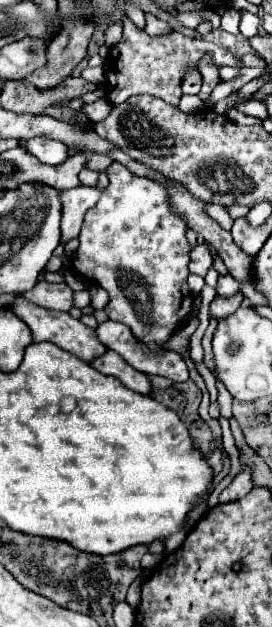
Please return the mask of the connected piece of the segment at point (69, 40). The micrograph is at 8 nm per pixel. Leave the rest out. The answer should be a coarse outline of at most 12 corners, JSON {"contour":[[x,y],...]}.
{"contour":[[65,23],[47,47],[45,67],[25,81],[59,87],[85,59],[93,25]]}

